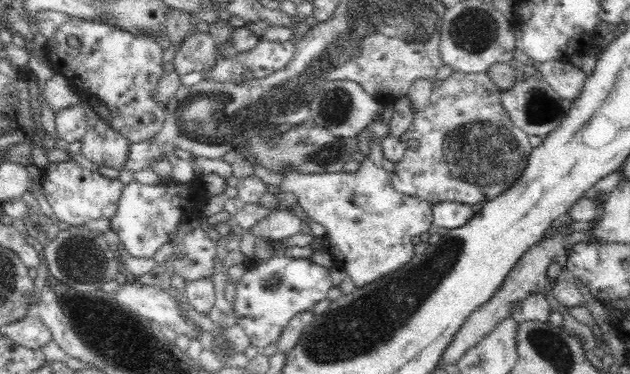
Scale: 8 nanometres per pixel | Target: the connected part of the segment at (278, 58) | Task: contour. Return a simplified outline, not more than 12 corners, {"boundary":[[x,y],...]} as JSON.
{"boundary":[[259,39],[201,72],[210,83],[243,84],[284,69],[290,41]]}

